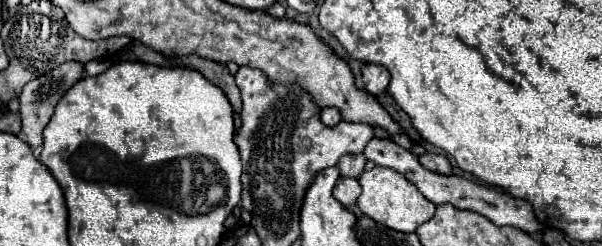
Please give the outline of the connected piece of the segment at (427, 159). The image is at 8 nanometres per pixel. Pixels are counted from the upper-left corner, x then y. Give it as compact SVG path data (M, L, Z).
M424 153L418 157L418 161L434 171L434 173L442 173L442 175L452 175L452 167L450 167L450 161L444 157L444 155L434 155L434 153Z

